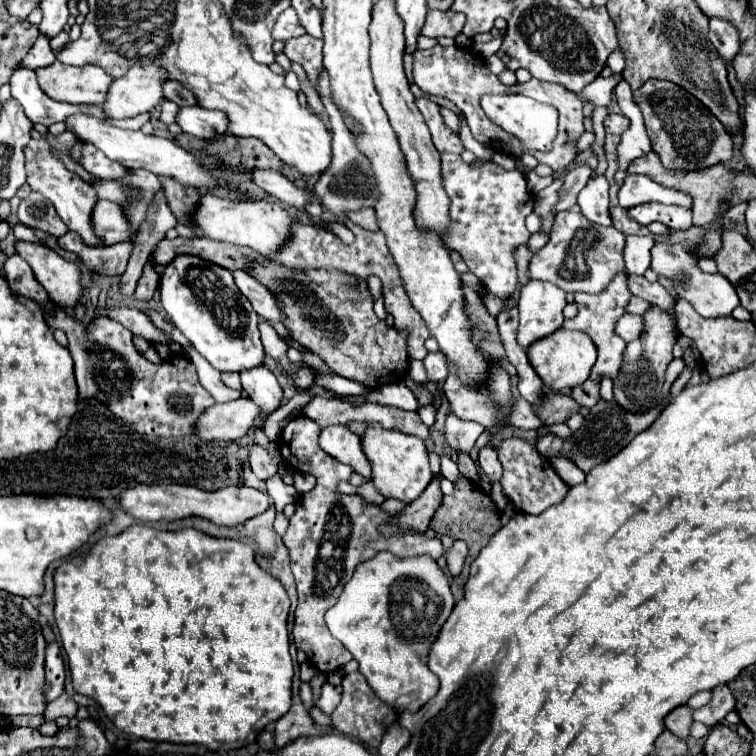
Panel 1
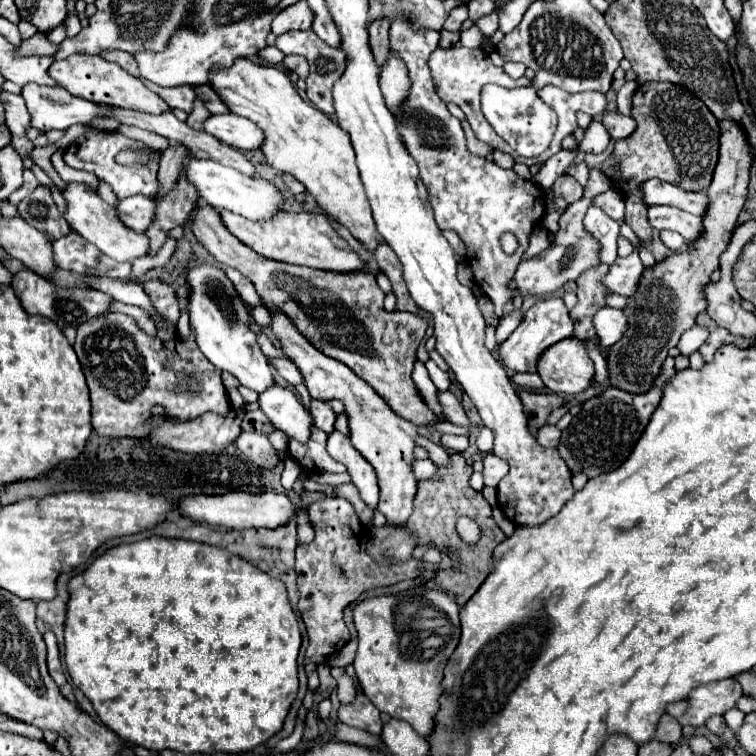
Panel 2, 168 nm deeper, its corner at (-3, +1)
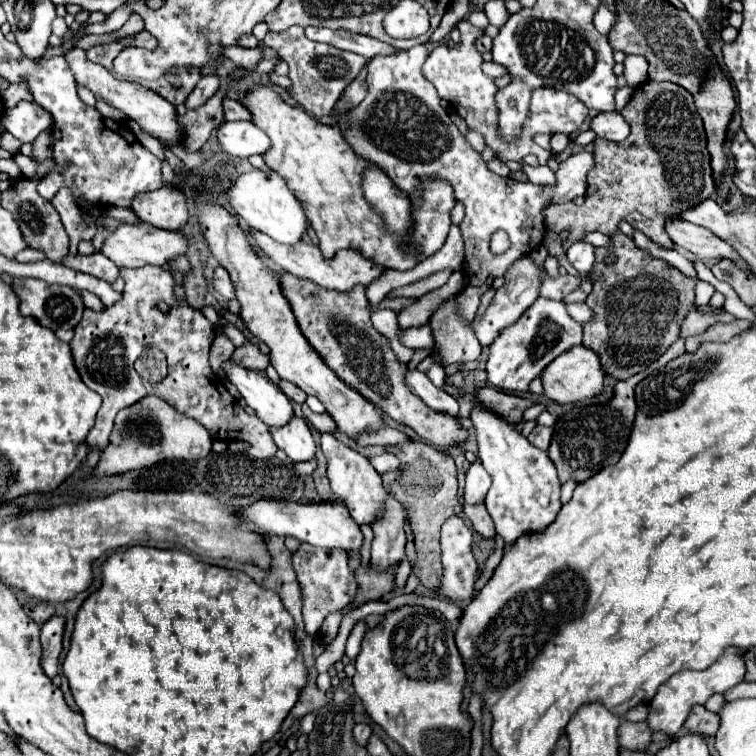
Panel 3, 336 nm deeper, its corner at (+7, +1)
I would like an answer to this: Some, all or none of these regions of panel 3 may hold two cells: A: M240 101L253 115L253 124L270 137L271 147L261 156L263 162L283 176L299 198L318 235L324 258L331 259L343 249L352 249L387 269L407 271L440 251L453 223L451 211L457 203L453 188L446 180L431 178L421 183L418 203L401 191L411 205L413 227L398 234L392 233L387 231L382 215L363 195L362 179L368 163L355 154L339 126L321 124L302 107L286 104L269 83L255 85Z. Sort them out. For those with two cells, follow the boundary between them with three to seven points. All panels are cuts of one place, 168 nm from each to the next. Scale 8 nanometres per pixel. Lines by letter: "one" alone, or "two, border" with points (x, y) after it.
A: one

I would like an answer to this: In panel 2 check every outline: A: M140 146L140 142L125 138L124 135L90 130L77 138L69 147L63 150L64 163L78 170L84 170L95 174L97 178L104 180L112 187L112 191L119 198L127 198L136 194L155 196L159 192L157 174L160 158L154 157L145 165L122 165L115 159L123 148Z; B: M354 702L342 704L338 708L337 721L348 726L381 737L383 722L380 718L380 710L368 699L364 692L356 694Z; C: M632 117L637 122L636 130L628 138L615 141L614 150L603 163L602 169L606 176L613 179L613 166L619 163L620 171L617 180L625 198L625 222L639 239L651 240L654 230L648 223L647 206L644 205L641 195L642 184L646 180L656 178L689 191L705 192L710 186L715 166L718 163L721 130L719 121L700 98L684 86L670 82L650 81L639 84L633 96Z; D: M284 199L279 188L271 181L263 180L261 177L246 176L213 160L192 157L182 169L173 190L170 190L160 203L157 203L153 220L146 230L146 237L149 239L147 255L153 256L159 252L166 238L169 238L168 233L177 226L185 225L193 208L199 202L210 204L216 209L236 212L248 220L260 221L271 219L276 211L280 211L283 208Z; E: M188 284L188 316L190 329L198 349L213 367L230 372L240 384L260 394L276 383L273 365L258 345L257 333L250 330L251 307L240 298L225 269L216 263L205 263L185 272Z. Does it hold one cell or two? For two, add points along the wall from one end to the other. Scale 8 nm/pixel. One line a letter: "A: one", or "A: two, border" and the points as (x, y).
A: one
B: one
C: one
D: two, border (184, 168), (184, 176), (197, 193), (200, 201)
E: one

